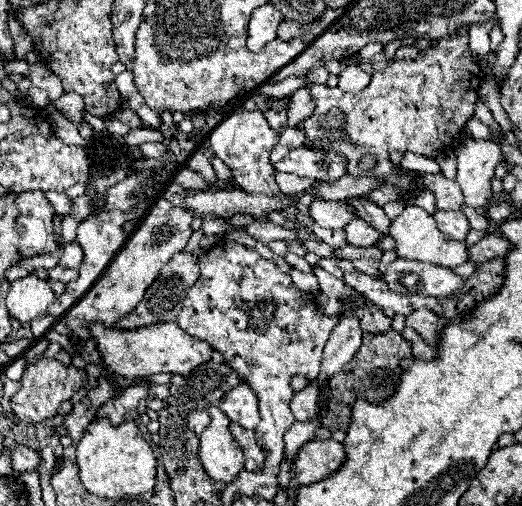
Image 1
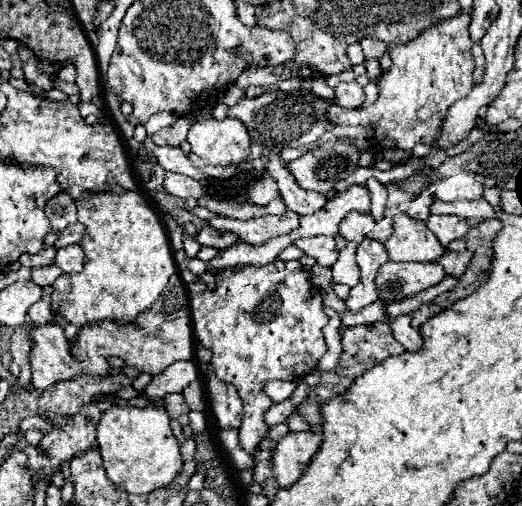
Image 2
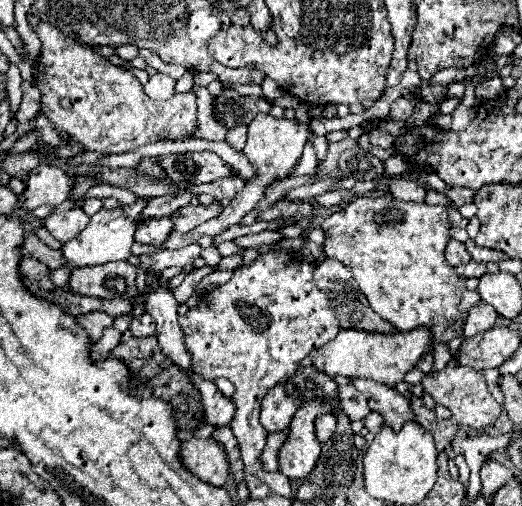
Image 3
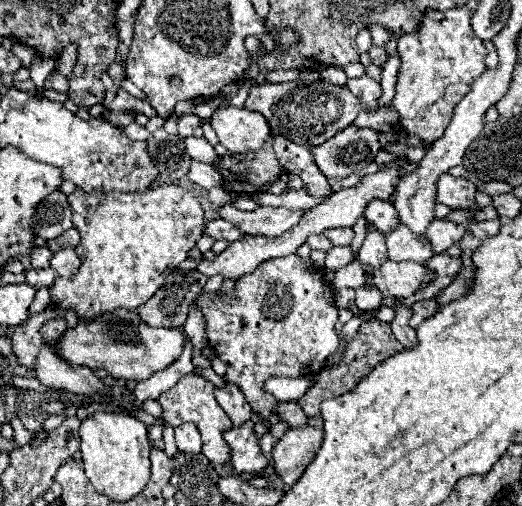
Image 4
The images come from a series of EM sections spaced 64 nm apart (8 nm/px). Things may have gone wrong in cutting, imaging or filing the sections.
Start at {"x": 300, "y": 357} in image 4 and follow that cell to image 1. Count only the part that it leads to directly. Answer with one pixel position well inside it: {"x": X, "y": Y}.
{"x": 249, "y": 311}

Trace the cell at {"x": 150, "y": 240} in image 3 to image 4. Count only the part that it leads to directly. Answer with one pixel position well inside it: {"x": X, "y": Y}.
{"x": 383, "y": 216}

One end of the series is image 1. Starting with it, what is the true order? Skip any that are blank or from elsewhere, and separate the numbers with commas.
1, 3, 2, 4

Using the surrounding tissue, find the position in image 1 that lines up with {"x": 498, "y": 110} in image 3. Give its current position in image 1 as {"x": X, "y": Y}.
{"x": 29, "y": 116}

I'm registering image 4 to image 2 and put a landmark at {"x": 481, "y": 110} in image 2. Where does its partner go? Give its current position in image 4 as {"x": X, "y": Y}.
{"x": 493, "y": 103}

